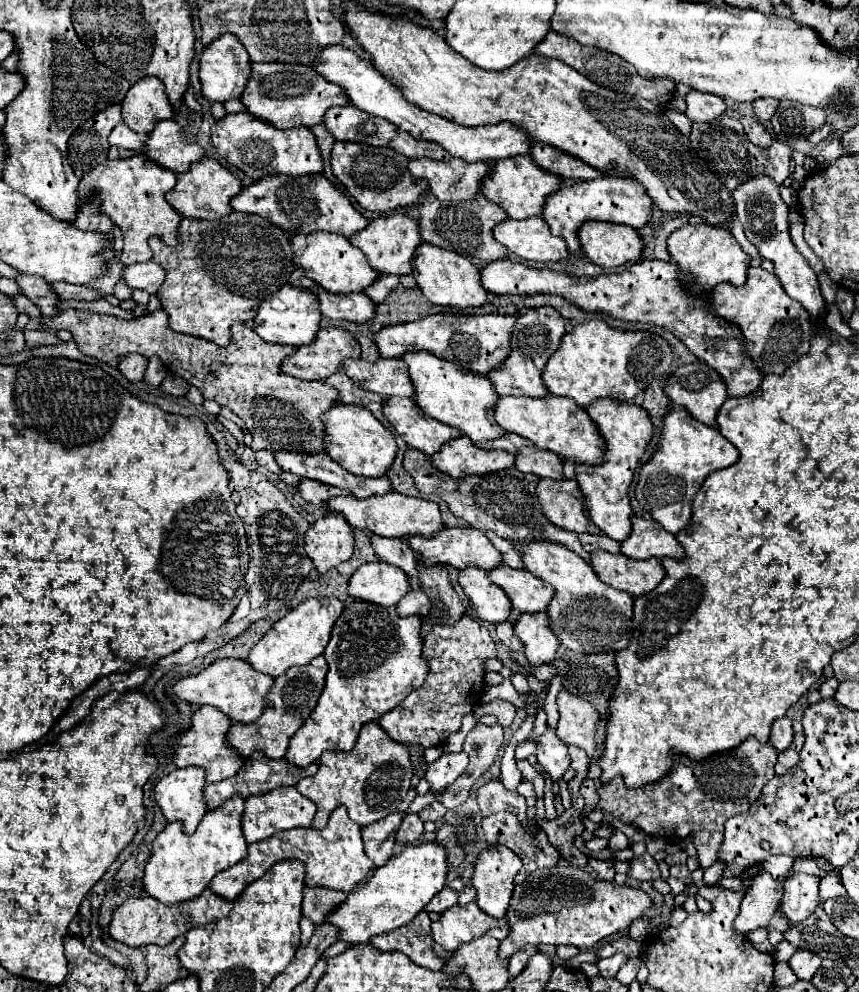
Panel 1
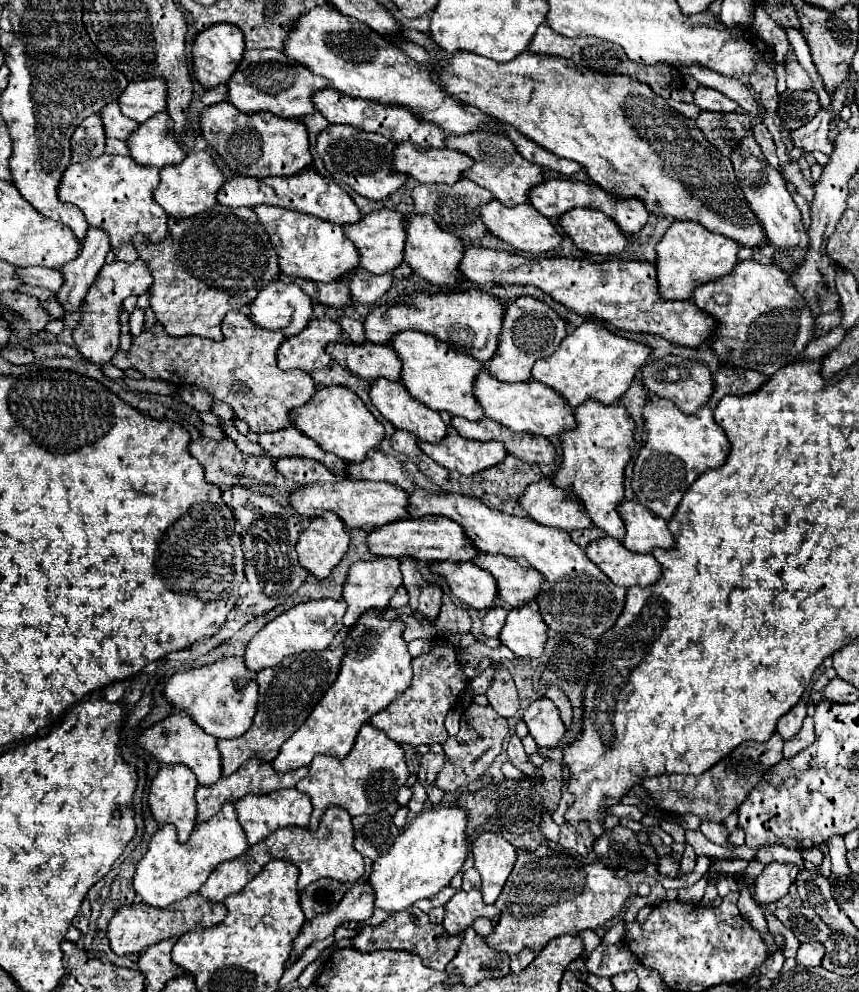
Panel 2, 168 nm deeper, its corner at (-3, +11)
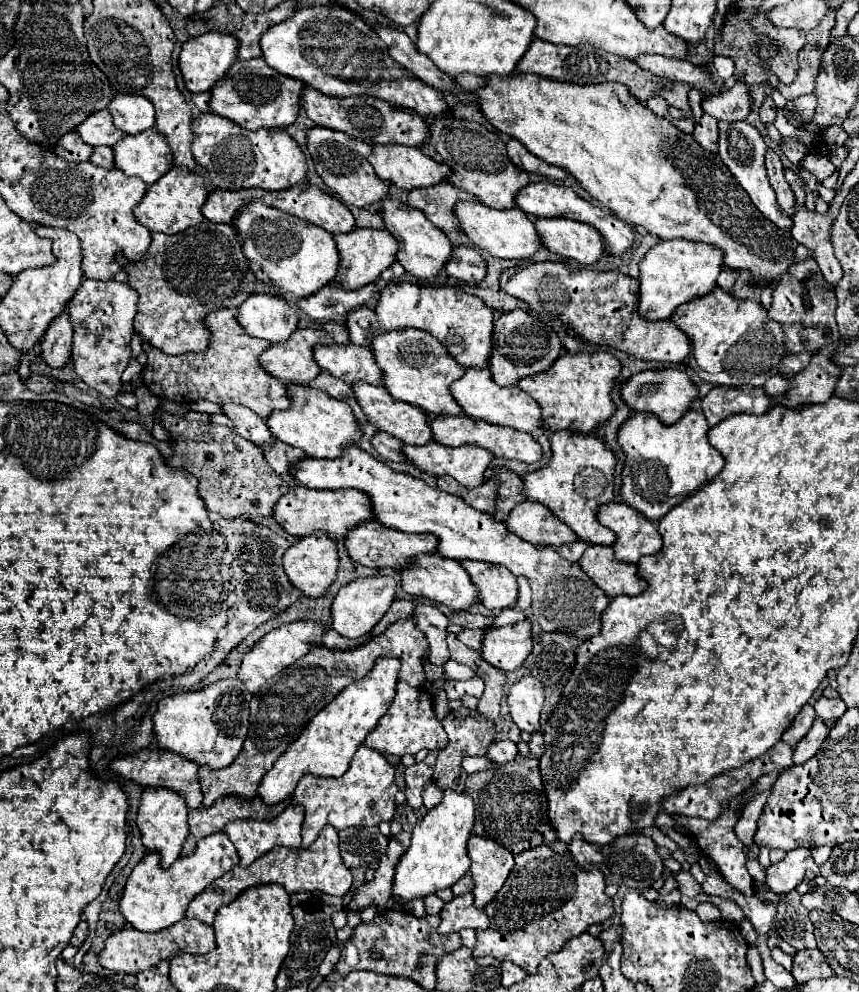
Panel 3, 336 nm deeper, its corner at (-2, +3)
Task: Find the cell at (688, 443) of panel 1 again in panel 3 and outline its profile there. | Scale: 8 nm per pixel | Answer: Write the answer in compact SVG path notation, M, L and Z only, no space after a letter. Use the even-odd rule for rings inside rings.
M690 409L674 425L662 423L654 413L634 413L618 431L618 443L622 445L622 449L626 453L626 463L624 463L624 471L622 471L624 501L630 507L638 509L650 521L660 521L670 509L674 509L678 503L682 503L688 495L692 495L702 485L710 483L710 479L714 479L722 471L724 457L722 457L722 453L718 453L718 449L714 449L708 443L706 433L708 433L708 423L700 409Z

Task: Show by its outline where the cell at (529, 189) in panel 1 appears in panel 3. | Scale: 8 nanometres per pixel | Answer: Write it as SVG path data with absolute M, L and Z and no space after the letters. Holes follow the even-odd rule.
M454 115L442 117L438 121L428 121L432 137L422 151L438 163L446 163L454 169L454 175L448 177L452 185L476 195L484 205L496 209L512 209L516 205L516 193L530 183L530 177L524 169L518 169L506 153L502 139L496 131L486 131L486 127L474 121L462 121Z

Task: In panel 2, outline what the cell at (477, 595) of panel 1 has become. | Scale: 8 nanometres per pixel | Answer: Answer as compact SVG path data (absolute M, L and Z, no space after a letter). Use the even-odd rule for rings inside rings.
M471 561L433 563L433 573L447 579L451 593L473 609L491 609L497 599L497 583L491 573L475 567Z

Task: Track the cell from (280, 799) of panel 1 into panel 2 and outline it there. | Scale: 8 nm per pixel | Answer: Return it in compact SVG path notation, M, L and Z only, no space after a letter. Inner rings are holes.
M281 789L269 795L247 795L235 803L235 811L237 811L239 825L247 835L247 843L255 845L279 827L291 827L291 825L307 827L311 817L311 801L305 793L297 789Z

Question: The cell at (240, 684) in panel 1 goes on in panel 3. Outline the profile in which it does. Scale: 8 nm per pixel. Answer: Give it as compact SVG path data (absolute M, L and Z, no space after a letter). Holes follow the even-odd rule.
M220 679L198 691L182 691L164 697L154 715L154 733L160 749L168 749L196 761L220 769L230 765L248 735L248 703L252 693L240 679Z

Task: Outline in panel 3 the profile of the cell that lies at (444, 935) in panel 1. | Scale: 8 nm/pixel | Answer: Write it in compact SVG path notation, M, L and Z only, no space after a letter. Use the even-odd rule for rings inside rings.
M472 893L454 897L450 903L446 903L444 909L440 911L440 919L442 919L442 923L440 923L438 931L442 935L450 935L450 933L456 933L456 931L466 929L466 927L488 929L488 925L490 925L484 909L474 907Z

